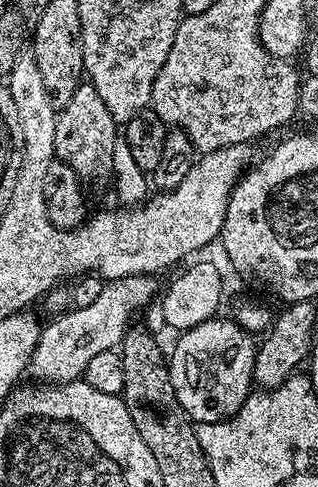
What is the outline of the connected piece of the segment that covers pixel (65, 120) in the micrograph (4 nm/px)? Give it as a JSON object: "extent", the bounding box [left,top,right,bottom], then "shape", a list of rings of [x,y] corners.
{"extent":[54,84,120,179],"shape":[[[79,84],[72,100],[58,110],[54,157],[67,162],[79,179],[106,178],[112,174],[112,148],[120,141],[120,126],[104,106],[100,92],[89,84]]]}

